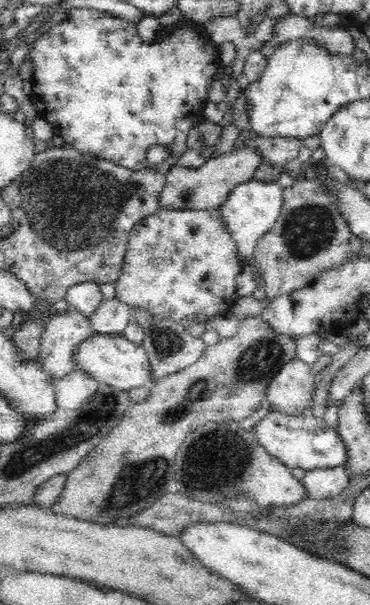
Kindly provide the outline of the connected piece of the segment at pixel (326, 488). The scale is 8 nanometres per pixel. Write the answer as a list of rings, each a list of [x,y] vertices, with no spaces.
[[[346,467],[320,468],[308,470],[301,480],[308,488],[312,499],[326,499],[343,494],[352,481]]]

